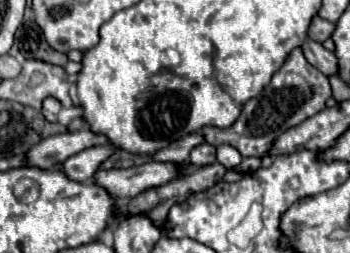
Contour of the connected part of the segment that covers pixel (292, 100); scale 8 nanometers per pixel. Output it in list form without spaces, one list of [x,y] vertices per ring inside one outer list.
[[[295,48],[287,56],[281,70],[273,76],[271,84],[257,98],[251,98],[243,106],[241,116],[237,118],[237,122],[233,126],[229,126],[229,128],[207,126],[201,130],[201,134],[213,146],[229,144],[229,146],[237,148],[241,152],[241,156],[263,158],[265,148],[269,148],[269,140],[273,140],[273,136],[277,136],[277,132],[285,132],[285,128],[293,128],[293,126],[301,124],[301,120],[315,116],[317,112],[321,112],[325,108],[325,102],[329,98],[331,98],[331,86],[329,86],[327,76],[321,74],[317,68],[313,68],[305,60],[301,48]]]

